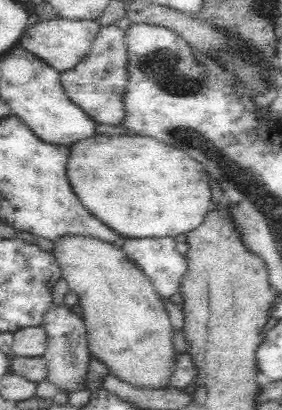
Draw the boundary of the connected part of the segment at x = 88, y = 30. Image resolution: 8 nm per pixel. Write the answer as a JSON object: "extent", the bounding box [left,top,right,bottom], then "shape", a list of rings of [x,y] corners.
{"extent":[18,17,104,70],"shape":[[[52,17],[46,21],[36,21],[27,25],[18,43],[44,58],[56,70],[74,67],[91,49],[92,43],[104,25],[96,19],[67,19],[66,17]]]}

